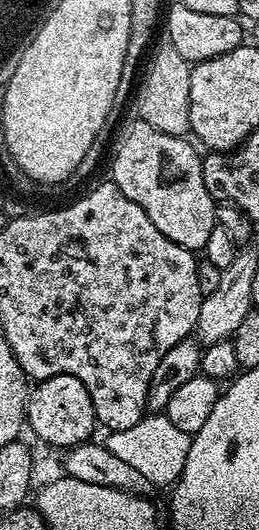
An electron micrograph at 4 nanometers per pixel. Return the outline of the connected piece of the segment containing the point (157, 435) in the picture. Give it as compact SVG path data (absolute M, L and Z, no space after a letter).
M165 413L144 414L143 419L137 421L137 425L133 425L133 429L110 432L105 439L109 453L115 454L120 461L133 465L133 469L141 469L141 474L149 477L149 481L157 489L170 488L181 477L181 473L185 469L185 457L189 457L191 441L192 436L187 435L185 429L177 429L177 425L173 425L173 421L169 421L169 417Z

